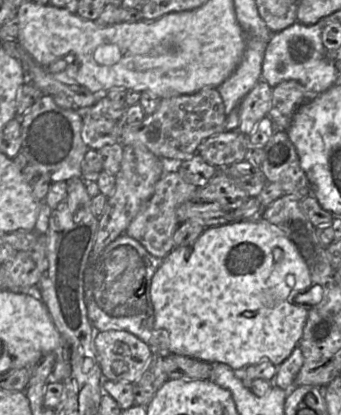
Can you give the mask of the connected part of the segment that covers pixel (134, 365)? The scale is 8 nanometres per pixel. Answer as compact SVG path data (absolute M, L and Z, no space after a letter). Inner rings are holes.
M125 330L100 331L94 337L95 355L105 378L134 383L149 366L153 350Z

